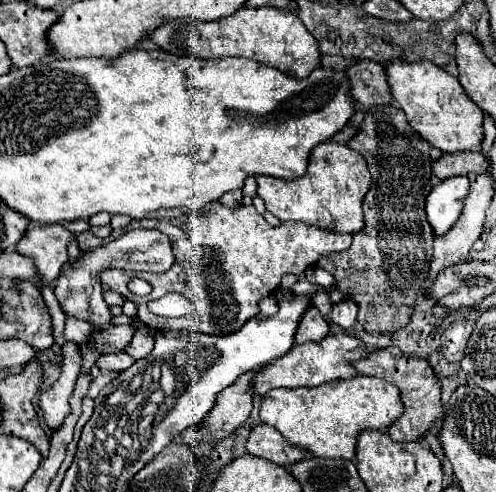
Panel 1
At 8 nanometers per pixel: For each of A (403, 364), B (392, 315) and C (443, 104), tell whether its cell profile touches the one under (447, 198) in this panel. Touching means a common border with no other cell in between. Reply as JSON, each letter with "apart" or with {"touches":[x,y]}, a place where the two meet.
{"A":"apart","B":{"touches":[426,214]},"C":"apart"}

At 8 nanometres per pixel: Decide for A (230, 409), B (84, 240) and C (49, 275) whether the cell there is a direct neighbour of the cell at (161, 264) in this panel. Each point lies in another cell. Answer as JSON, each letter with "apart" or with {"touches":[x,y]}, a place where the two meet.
{"A":"apart","B":{"touches":[92,249]},"C":{"touches":[62,270]}}

